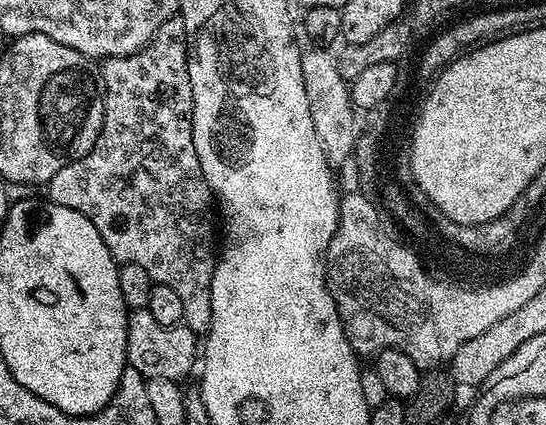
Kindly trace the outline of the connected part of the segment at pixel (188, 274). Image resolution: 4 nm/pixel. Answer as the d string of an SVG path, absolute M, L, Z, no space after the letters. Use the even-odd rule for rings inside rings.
M179 16L167 20L163 24L163 28L155 34L150 42L131 56L104 59L101 75L105 81L105 123L101 129L101 136L91 148L91 152L87 152L87 156L67 164L67 168L59 168L59 172L55 172L55 176L47 184L48 201L59 204L63 208L75 208L75 212L87 216L87 220L91 220L91 224L95 224L95 228L99 228L99 236L103 236L111 256L118 264L126 262L139 264L139 268L145 269L152 276L156 285L173 289L179 296L179 300L183 300L184 325L188 326L198 336L208 335L209 326L212 324L211 280L219 257L219 234L217 238L216 232L213 231L213 214L215 218L213 191L209 189L205 174L199 164L199 156L195 152L193 93L191 92L191 76L189 75L189 37L187 36L185 21Z

